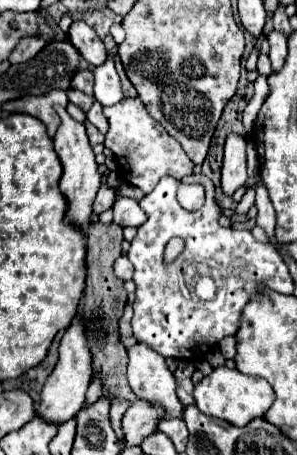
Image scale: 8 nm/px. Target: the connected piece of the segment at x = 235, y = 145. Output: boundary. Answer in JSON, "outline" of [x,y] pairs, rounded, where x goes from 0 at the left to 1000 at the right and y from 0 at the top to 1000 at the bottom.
{"outline":[[[811,297],[764,301],[751,367],[744,367],[744,415],[751,415],[758,433],[778,433],[832,398],[825,319],[832,319],[832,310]]]}

